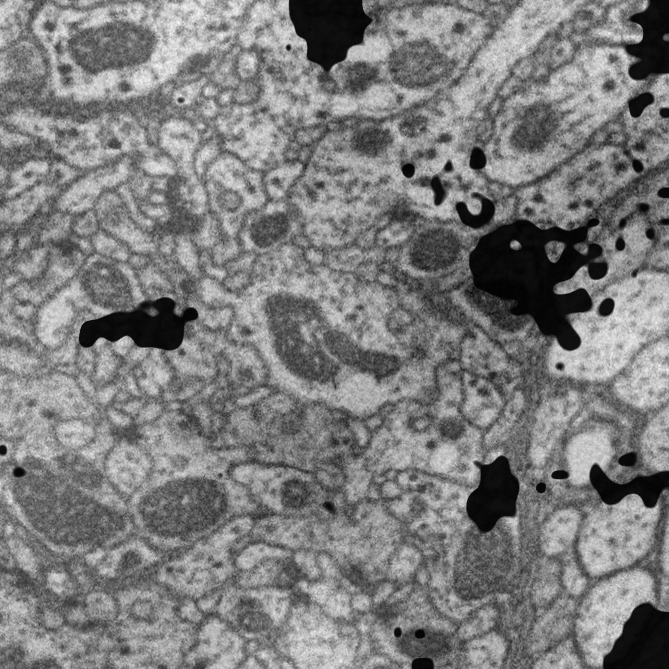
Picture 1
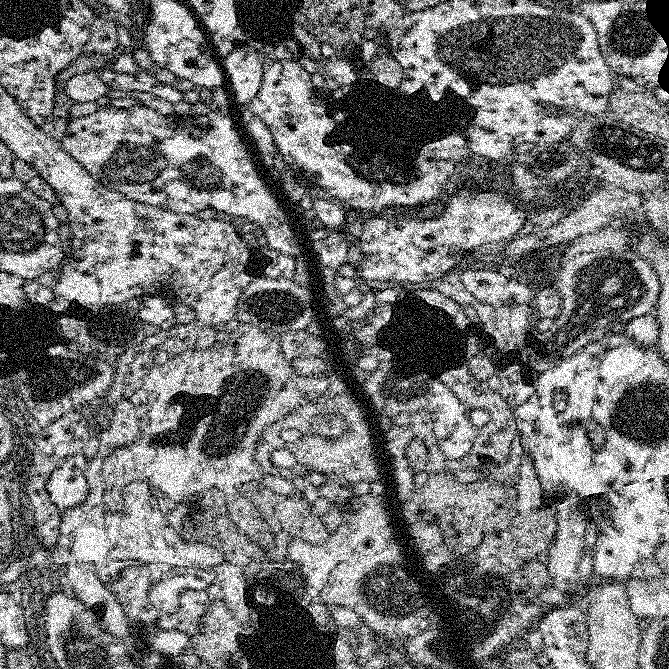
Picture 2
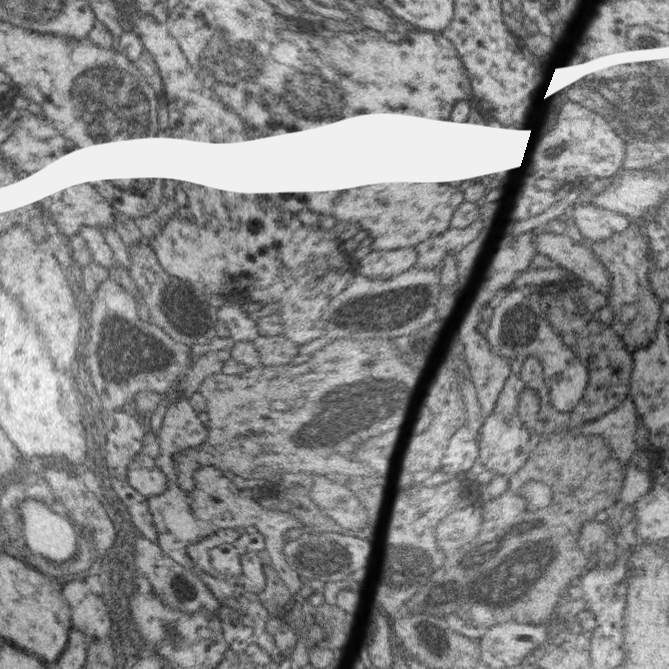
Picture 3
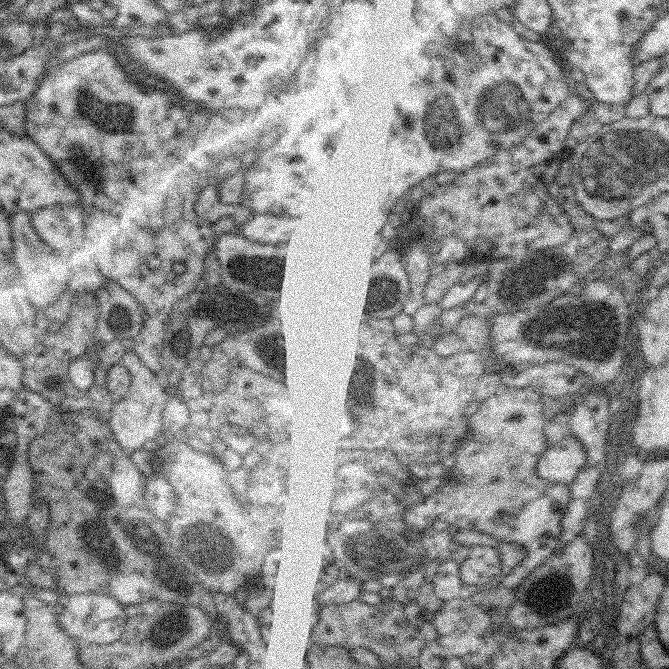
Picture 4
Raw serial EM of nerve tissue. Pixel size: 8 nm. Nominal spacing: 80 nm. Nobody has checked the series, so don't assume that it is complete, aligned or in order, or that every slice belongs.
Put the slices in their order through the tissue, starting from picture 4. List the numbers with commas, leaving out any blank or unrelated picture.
4, 3, 2, 1

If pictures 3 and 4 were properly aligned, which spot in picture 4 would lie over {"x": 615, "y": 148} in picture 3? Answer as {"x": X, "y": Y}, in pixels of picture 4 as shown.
{"x": 38, "y": 118}

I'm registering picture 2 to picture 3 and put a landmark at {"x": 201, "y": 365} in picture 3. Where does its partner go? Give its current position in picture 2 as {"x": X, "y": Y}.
{"x": 138, "y": 364}

